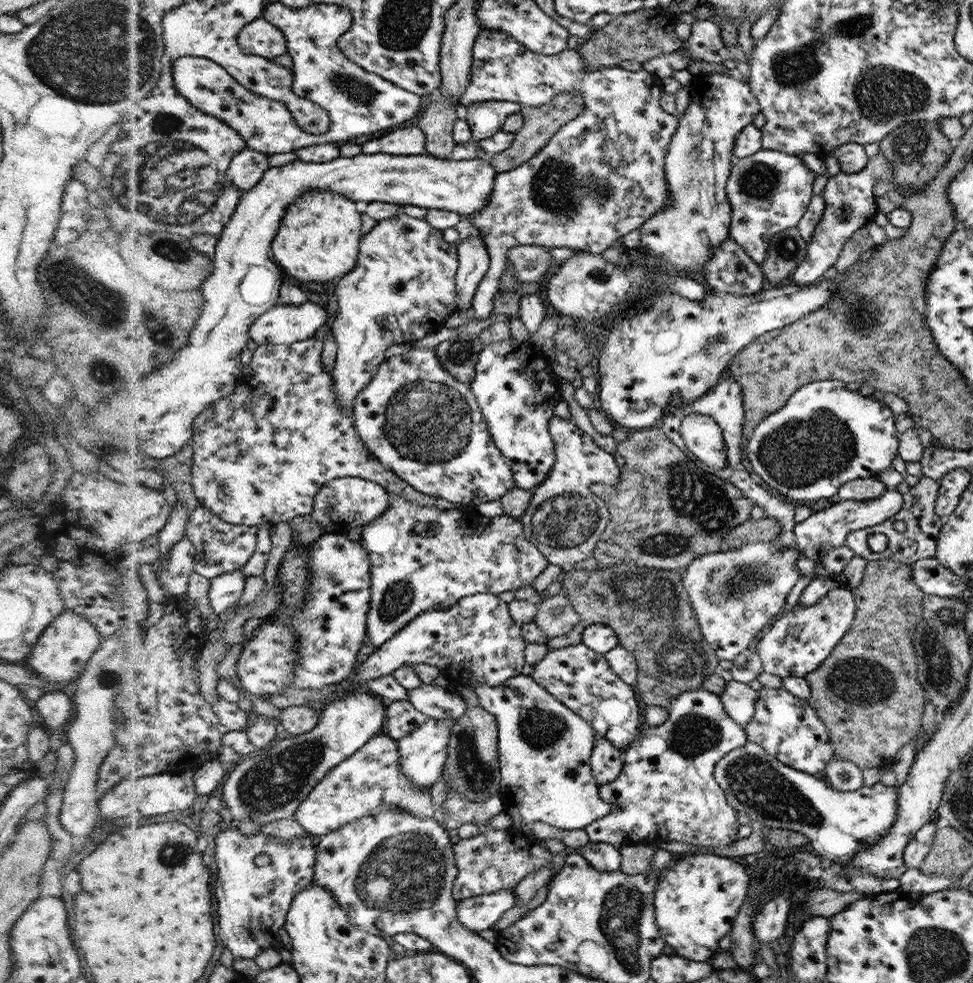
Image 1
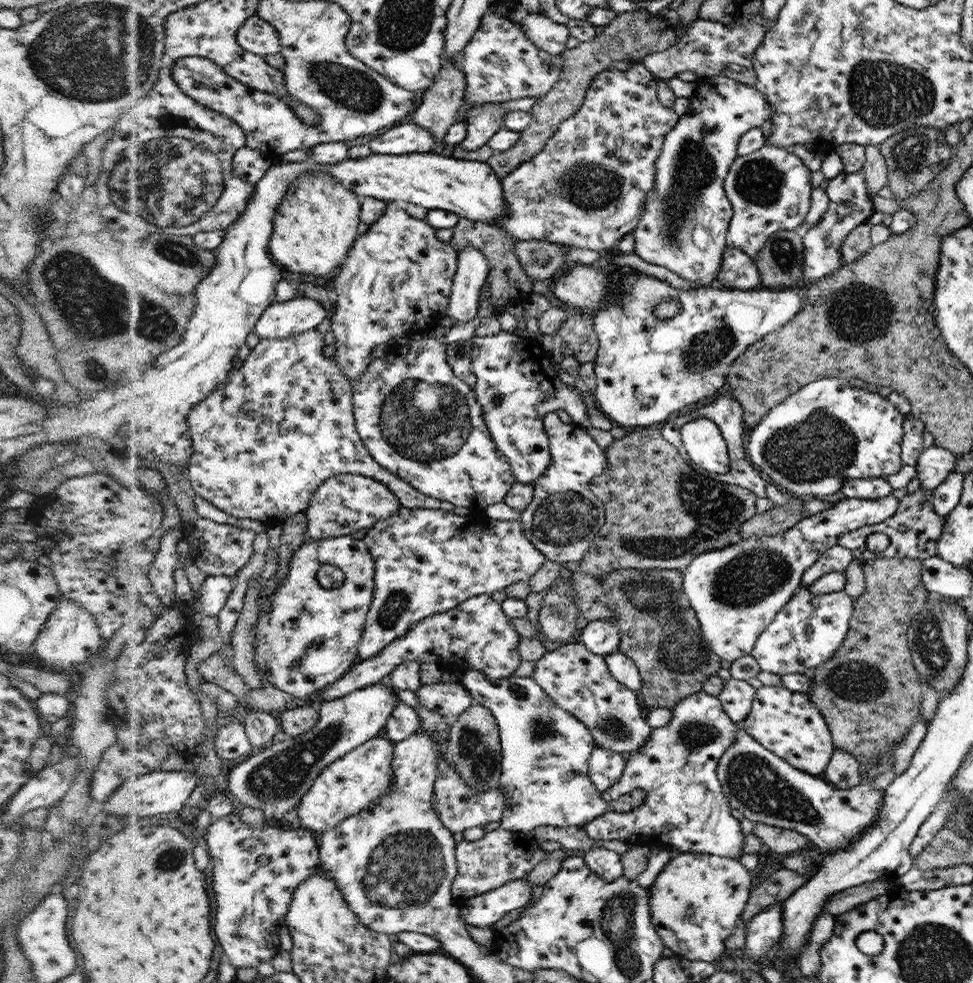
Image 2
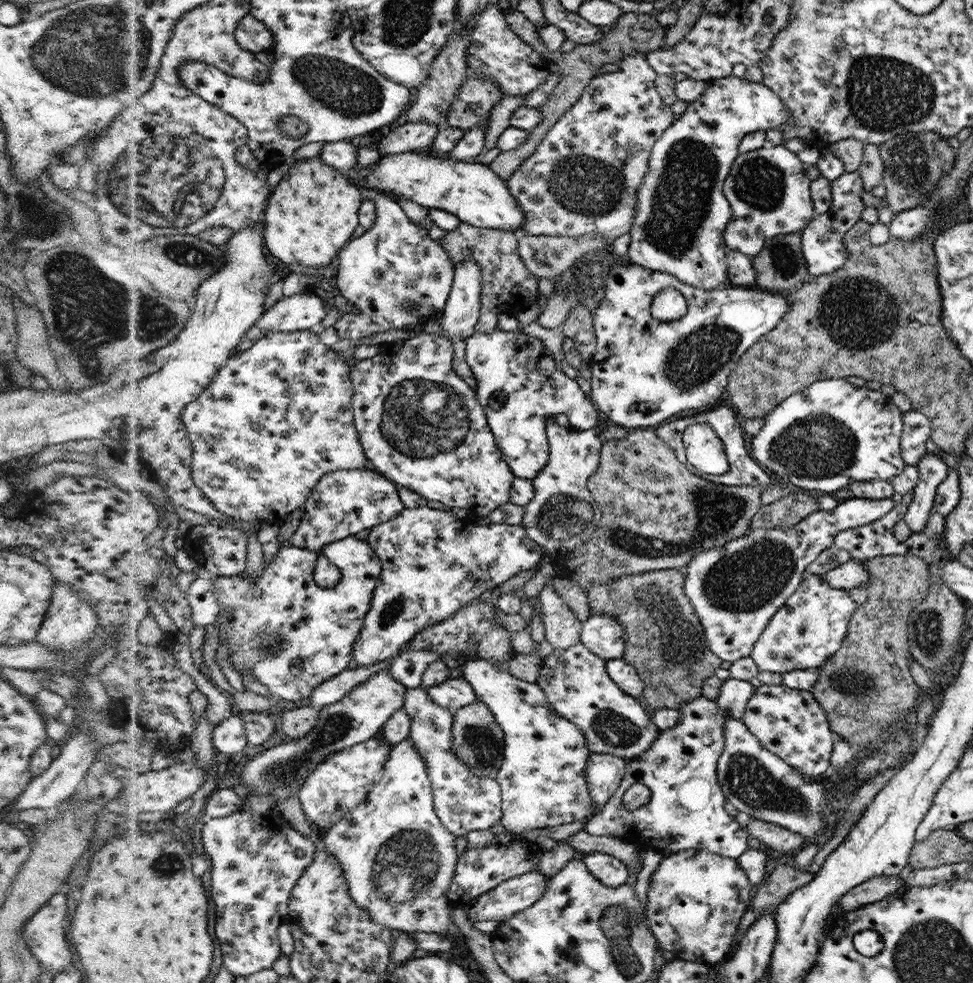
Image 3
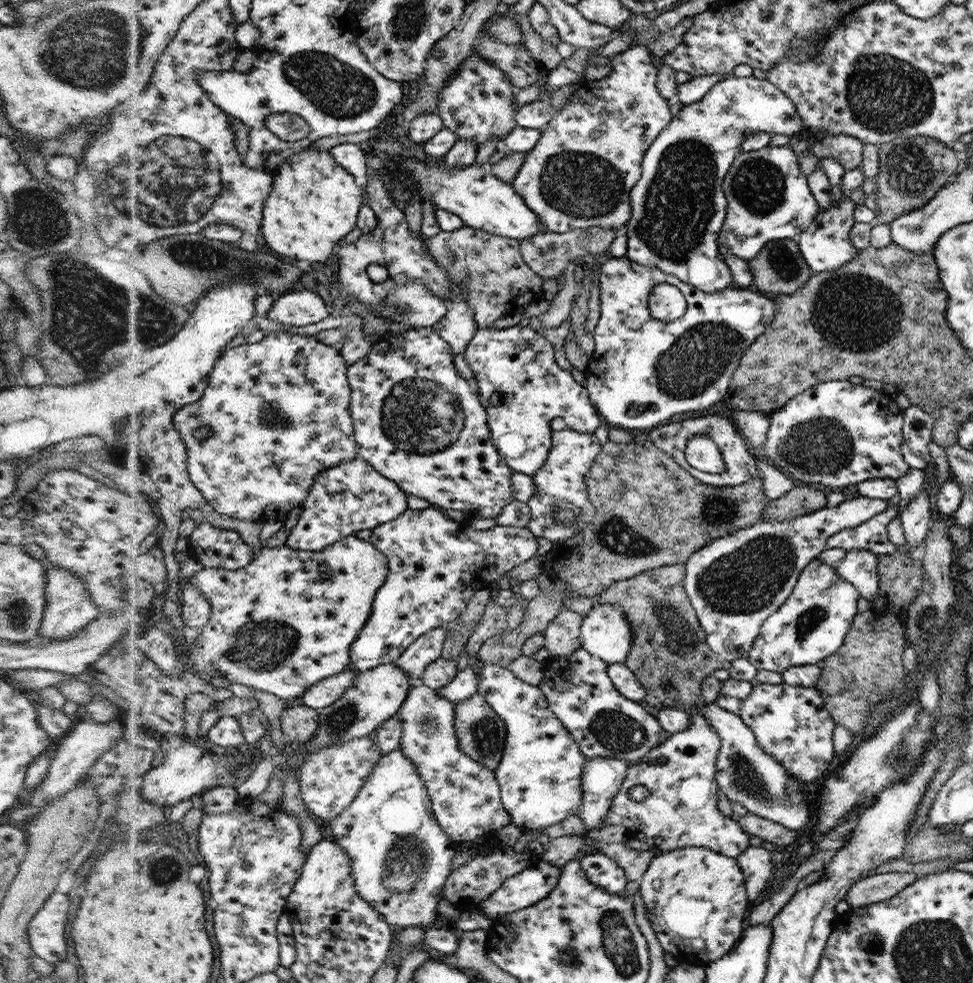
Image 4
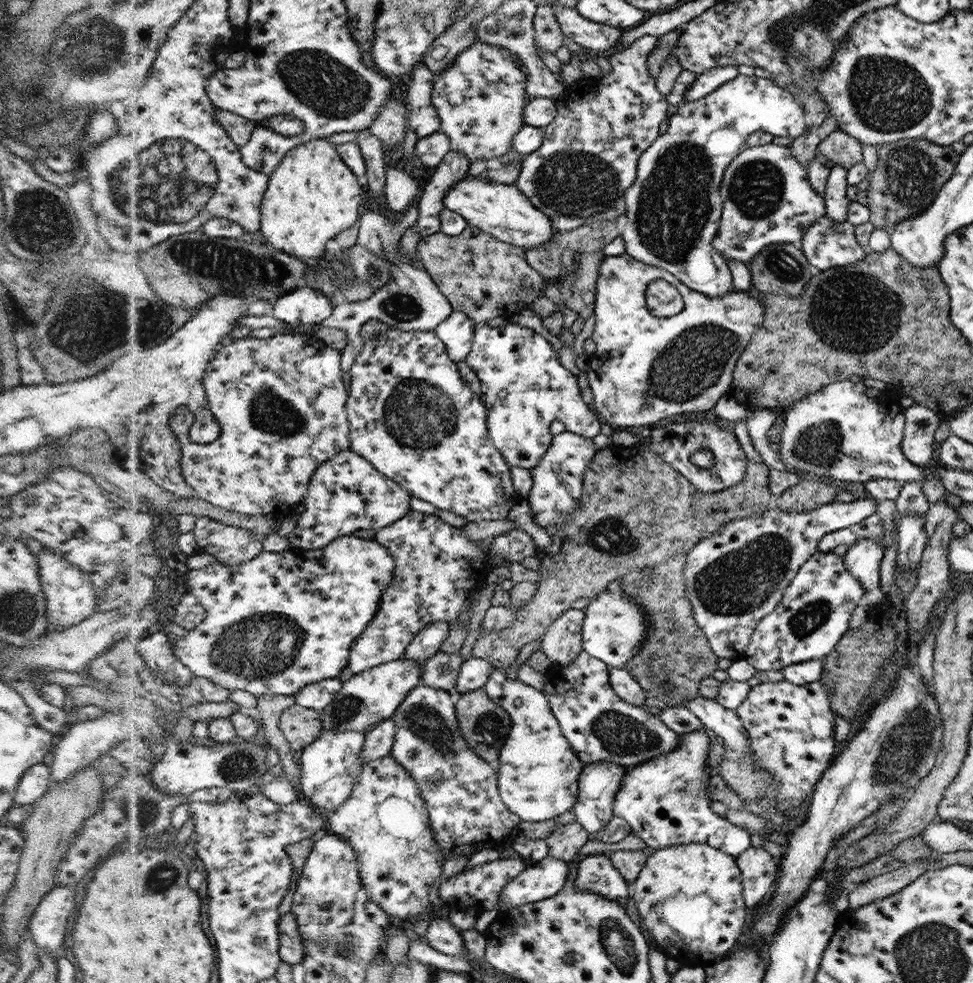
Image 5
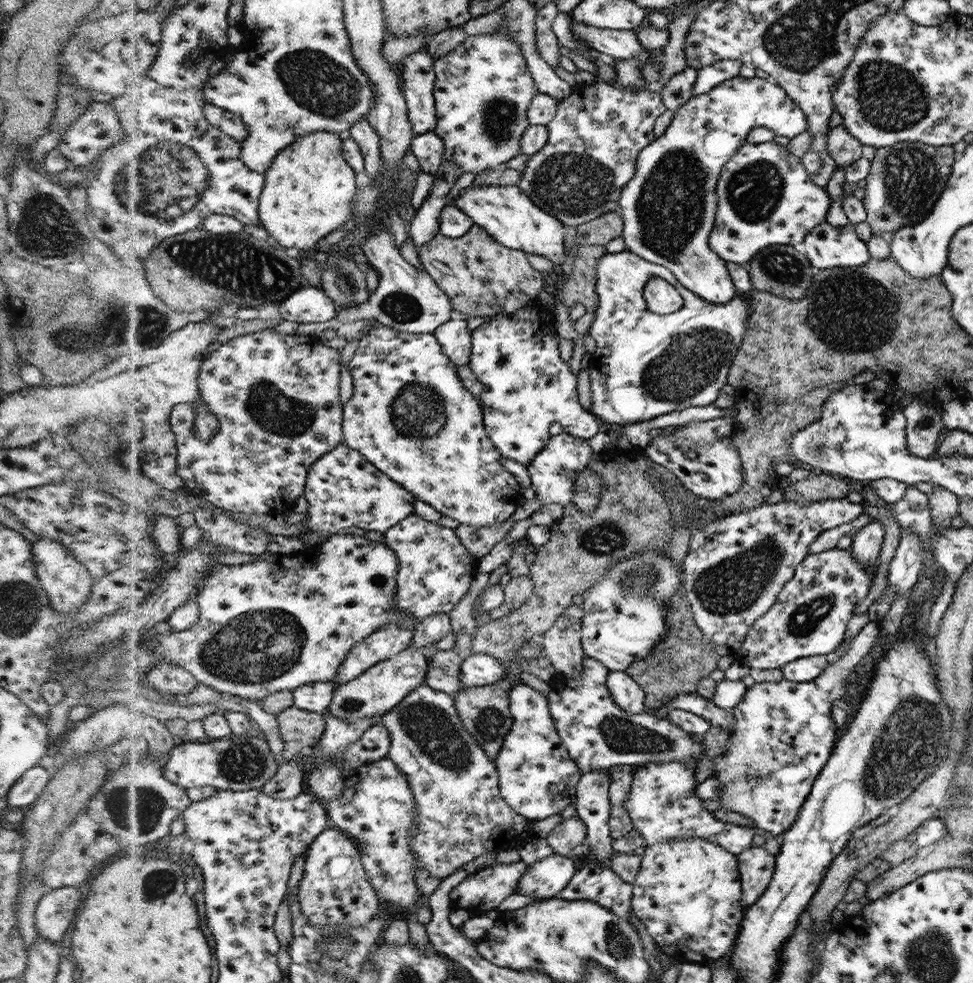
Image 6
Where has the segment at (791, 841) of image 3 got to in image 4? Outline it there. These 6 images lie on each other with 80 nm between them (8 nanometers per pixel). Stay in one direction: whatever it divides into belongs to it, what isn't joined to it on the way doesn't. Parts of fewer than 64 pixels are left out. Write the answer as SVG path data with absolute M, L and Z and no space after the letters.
M748 813L742 817L737 816L737 819L748 833L752 833L752 836L762 838L766 845L777 844L788 846L800 839L799 832L790 830L777 822L772 822L761 816Z

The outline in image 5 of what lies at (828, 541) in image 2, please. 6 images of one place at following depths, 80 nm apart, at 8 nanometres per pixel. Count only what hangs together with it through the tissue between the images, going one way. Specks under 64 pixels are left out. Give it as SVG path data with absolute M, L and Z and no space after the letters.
M869 496L851 502L833 500L804 512L781 510L771 505L762 514L727 522L719 532L700 540L694 549L690 549L686 554L687 564L683 572L686 577L687 599L693 607L696 624L704 631L714 654L719 658L741 658L746 653L758 624L780 604L800 567L819 551L820 540L832 532L862 523L875 514L876 504L877 501Z

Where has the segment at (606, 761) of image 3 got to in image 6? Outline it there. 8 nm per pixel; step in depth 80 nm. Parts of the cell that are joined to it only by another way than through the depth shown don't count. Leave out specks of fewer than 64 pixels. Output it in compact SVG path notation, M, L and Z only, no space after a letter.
M592 769L582 774L575 799L577 817L586 825L586 844L590 848L588 858L608 864L613 838L609 837L610 799L609 769Z

